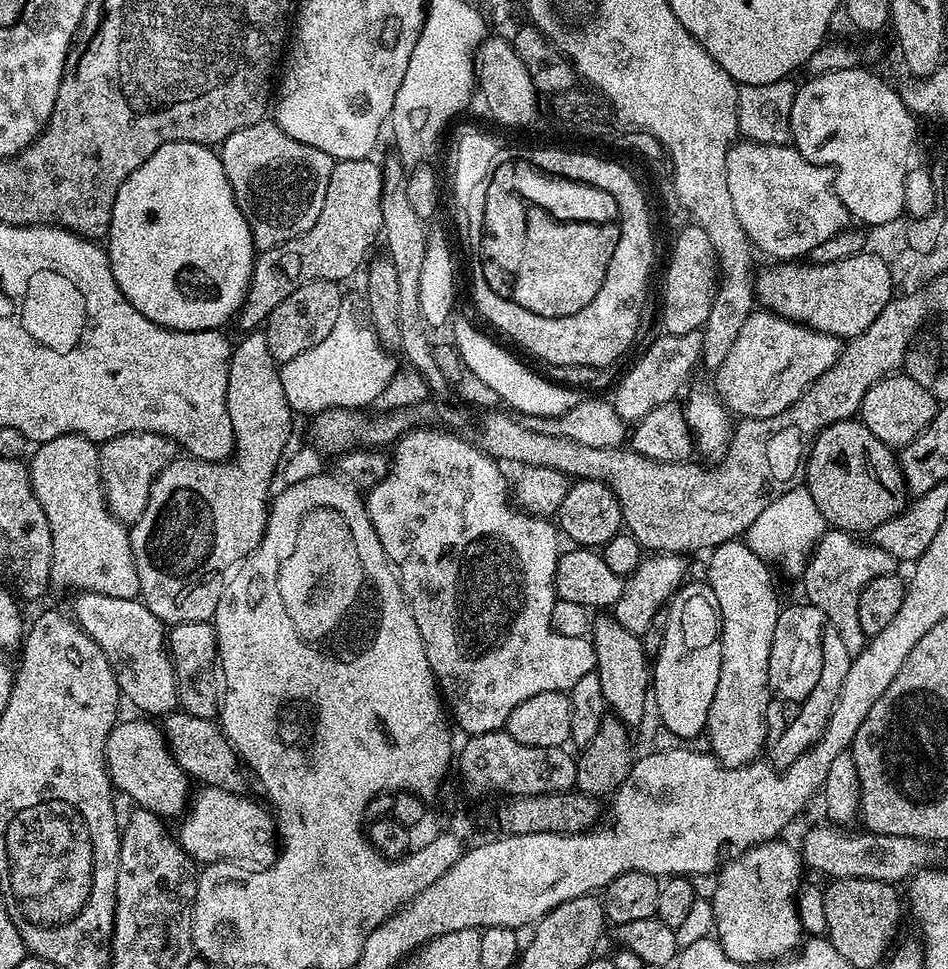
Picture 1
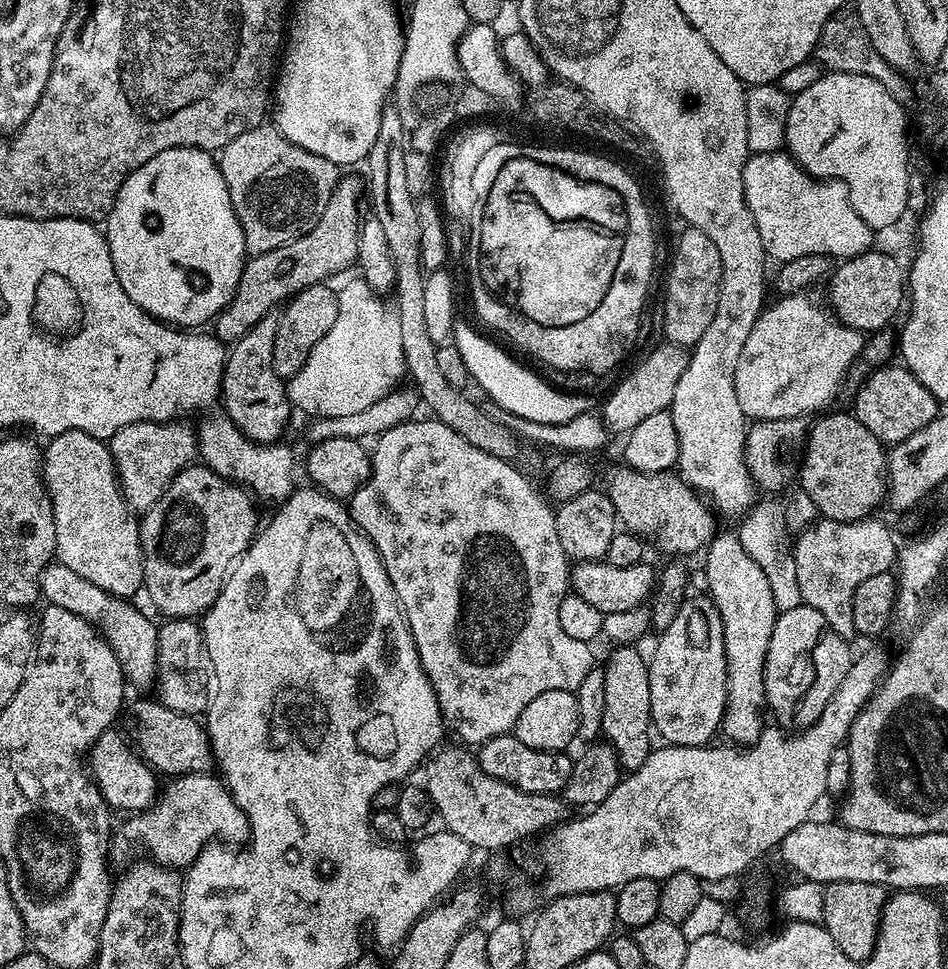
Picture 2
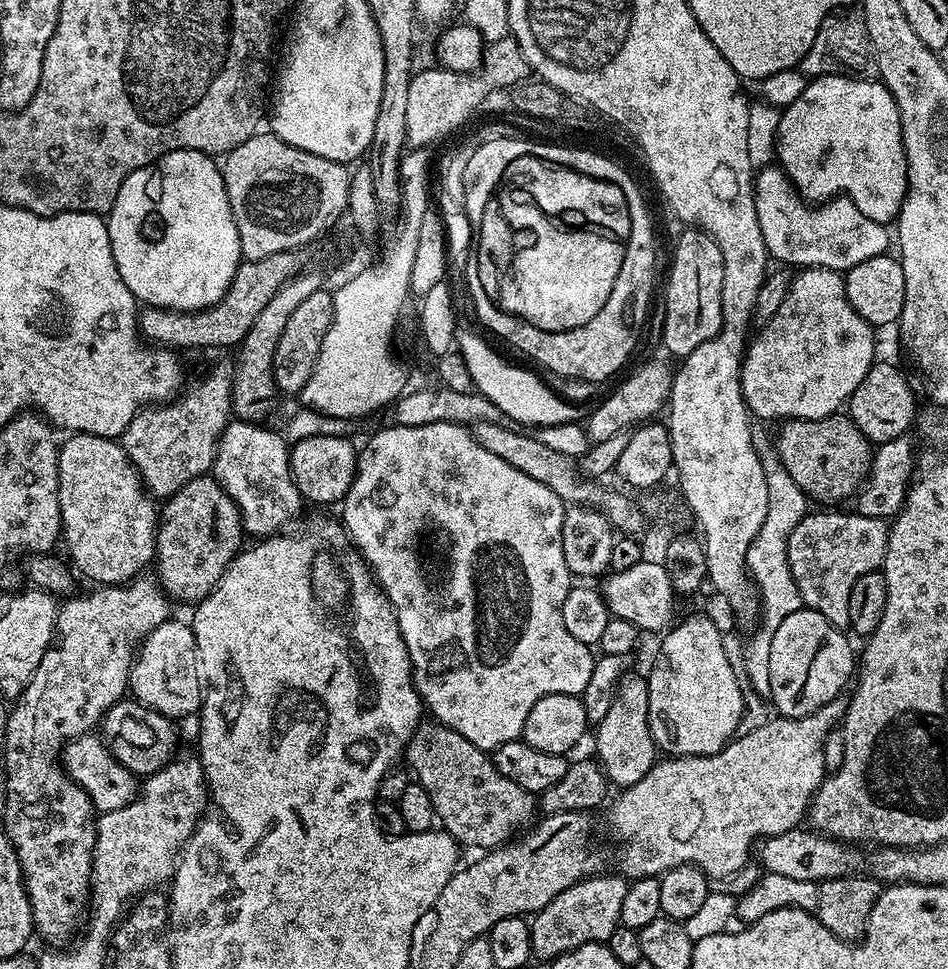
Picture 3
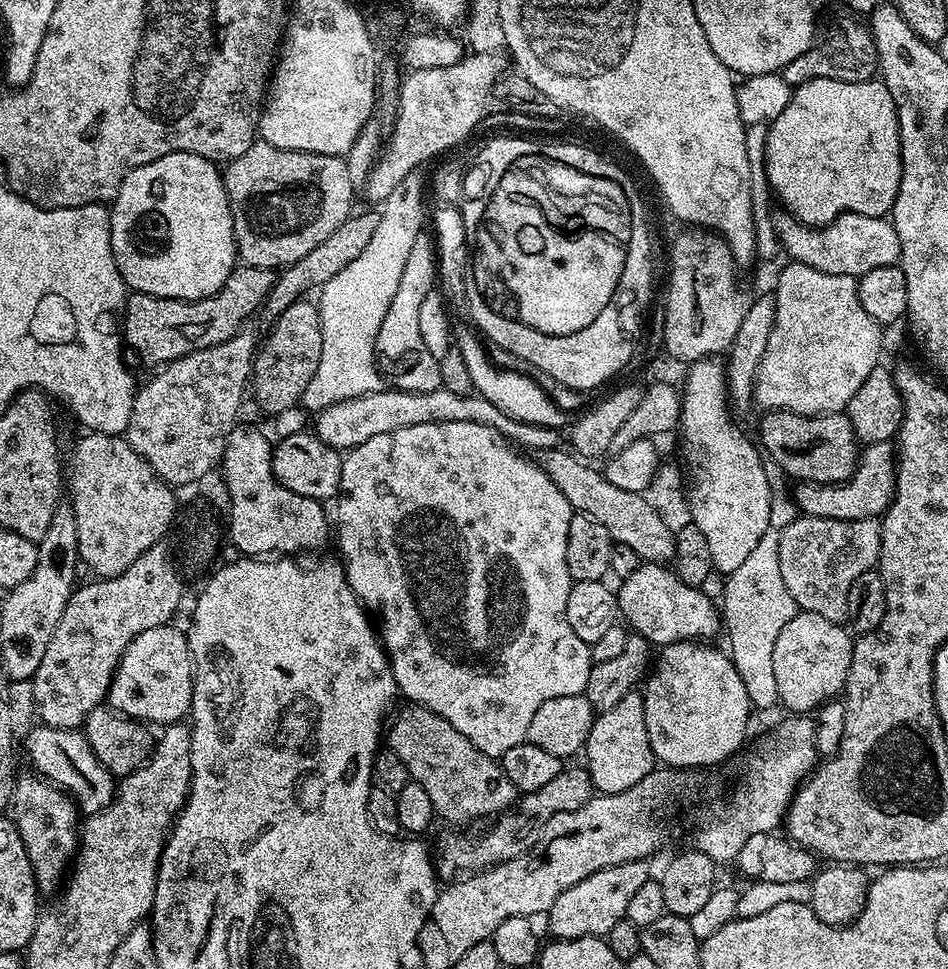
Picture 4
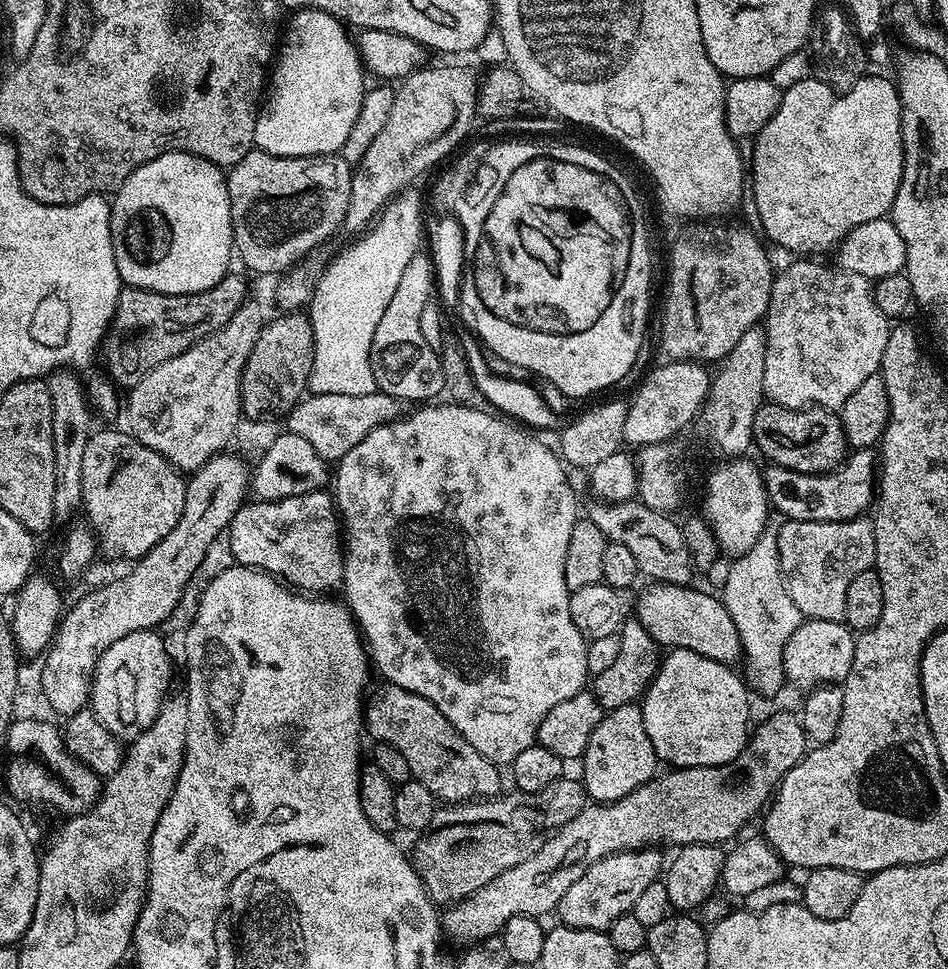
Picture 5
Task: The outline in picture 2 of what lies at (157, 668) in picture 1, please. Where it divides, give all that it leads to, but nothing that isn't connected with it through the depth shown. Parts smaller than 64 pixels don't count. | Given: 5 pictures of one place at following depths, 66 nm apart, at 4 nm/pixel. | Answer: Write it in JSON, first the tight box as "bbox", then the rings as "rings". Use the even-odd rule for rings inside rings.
{"bbox":[40,562,158,688],"rings":[[[53,562],[40,575],[40,595],[48,604],[62,606],[83,620],[88,620],[104,636],[104,641],[114,650],[124,671],[125,681],[136,688],[148,688],[157,683],[156,659],[158,658],[158,628],[144,612],[124,598],[111,596],[106,590],[98,590],[94,582],[86,582],[79,574],[74,574],[70,566]]]}

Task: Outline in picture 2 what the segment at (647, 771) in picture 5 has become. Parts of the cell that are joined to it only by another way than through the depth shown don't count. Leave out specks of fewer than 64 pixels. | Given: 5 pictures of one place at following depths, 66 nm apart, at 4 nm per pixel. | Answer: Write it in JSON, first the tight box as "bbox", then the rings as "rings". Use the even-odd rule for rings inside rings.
{"bbox":[600,646,654,770],"rings":[[[636,646],[613,647],[608,661],[602,664],[606,678],[606,710],[602,714],[600,731],[603,739],[616,752],[624,770],[642,766],[654,747],[648,660],[640,657],[640,650]]]}

